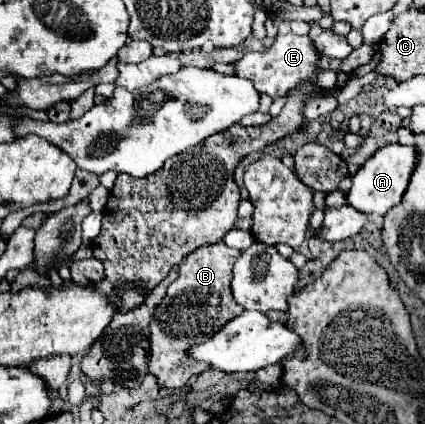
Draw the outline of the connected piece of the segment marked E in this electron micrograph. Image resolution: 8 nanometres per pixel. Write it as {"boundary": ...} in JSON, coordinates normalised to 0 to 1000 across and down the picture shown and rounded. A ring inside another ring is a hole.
{"boundary":[[[673,78],[673,83],[654,83],[635,116],[626,116],[626,120],[588,120],[569,139],[560,139],[551,149],[551,177],[588,186],[607,219],[626,219],[640,233],[673,224],[711,186],[734,186],[748,200],[762,200],[762,210],[781,210],[791,200],[791,191],[795,191],[791,172],[753,163],[744,153],[744,144],[748,144],[748,120],[734,106],[729,87],[720,87],[720,83],[706,87],[706,83],[692,83],[692,78]]]}

